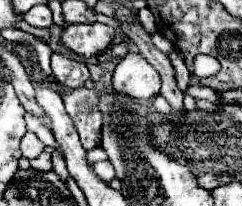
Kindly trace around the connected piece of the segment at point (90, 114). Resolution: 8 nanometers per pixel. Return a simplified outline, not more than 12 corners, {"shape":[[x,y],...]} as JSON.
{"shape":[[44,80],[62,94],[86,150],[98,146],[102,114],[98,96],[86,86],[66,90]]}

